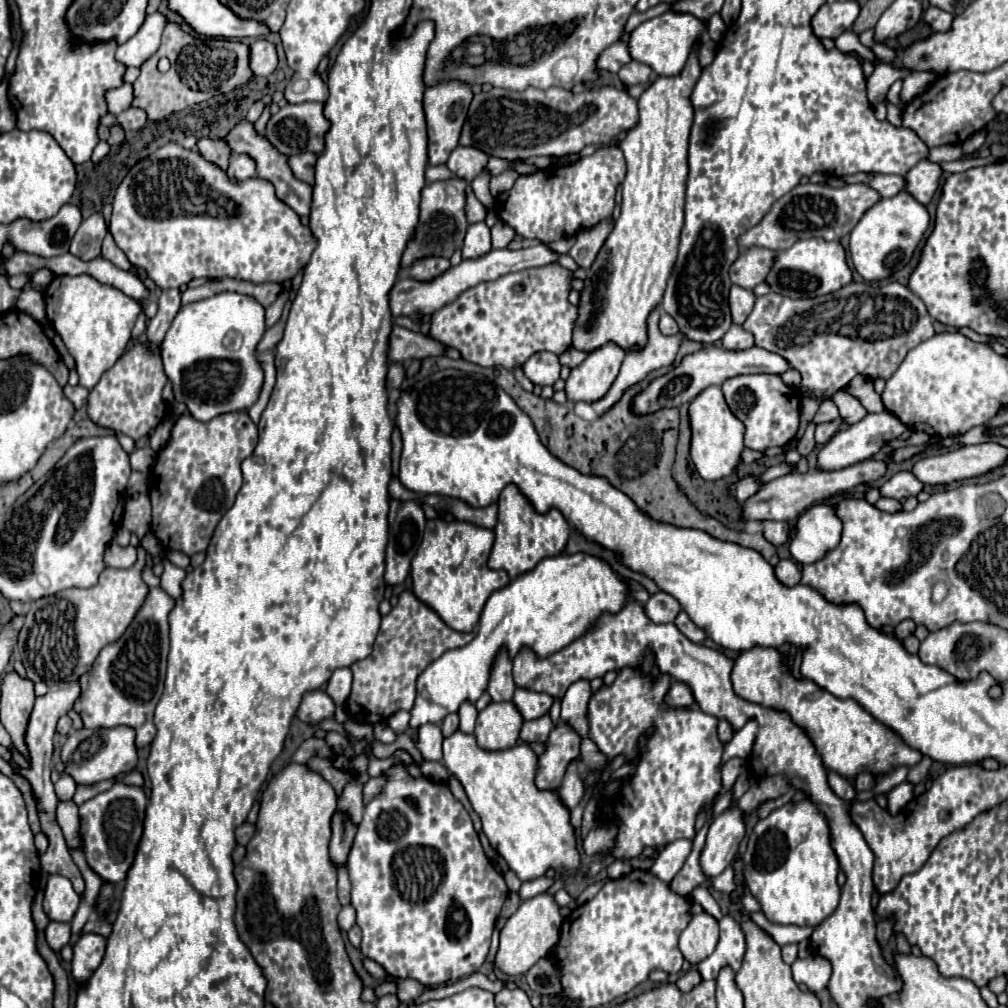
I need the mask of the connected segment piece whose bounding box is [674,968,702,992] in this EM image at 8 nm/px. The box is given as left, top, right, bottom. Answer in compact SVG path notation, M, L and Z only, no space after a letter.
M692 968L692 970L688 970L686 974L682 974L680 978L676 978L676 980L674 980L674 984L676 984L682 992L688 992L688 990L692 990L696 984L700 984L700 980L702 980L702 978L700 978L700 974Z

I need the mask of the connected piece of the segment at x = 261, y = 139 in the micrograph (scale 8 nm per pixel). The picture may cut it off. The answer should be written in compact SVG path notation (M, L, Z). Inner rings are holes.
M248 120L238 122L238 124L224 136L224 142L230 146L230 150L232 150L234 154L248 154L248 156L256 162L256 174L258 174L260 178L264 178L264 180L270 180L270 182L274 184L274 188L276 188L276 196L278 196L284 204L288 204L298 216L308 216L308 214L310 214L312 186L308 186L306 182L300 182L300 180L292 174L292 170L290 170L290 166L288 166L288 156L286 156L286 154L280 154L280 152L272 146L272 142L270 142L266 136L258 134L252 122L248 122Z

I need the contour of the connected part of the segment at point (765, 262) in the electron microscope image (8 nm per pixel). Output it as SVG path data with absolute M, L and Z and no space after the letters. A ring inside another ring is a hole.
M744 250L730 266L728 274L732 284L752 290L756 284L764 282L768 270L772 268L772 250Z

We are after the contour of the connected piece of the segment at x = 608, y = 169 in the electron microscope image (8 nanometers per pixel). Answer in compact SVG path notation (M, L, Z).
M618 146L604 148L574 164L550 166L528 176L518 176L514 186L498 196L498 214L516 234L530 240L554 242L610 218L616 206L616 188L624 182L624 176L626 162L622 150Z

